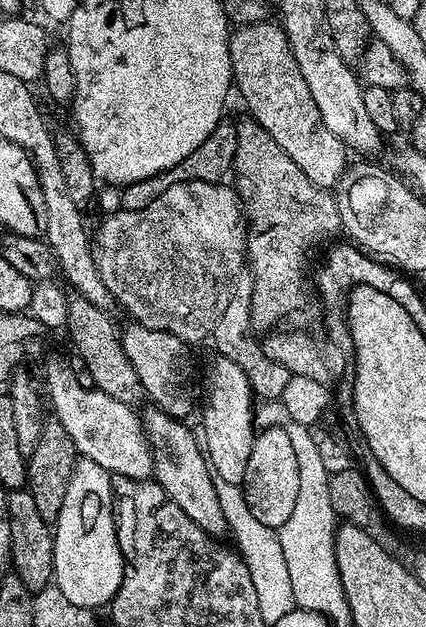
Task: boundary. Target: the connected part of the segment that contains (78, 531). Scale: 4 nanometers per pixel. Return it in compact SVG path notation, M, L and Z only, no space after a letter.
M81 458L73 468L71 484L67 484L67 496L63 496L63 508L53 530L53 582L59 592L71 600L71 604L96 611L97 606L108 607L112 603L115 592L119 592L124 571L125 557L121 555L117 539L113 478L106 470L99 468L99 464Z

